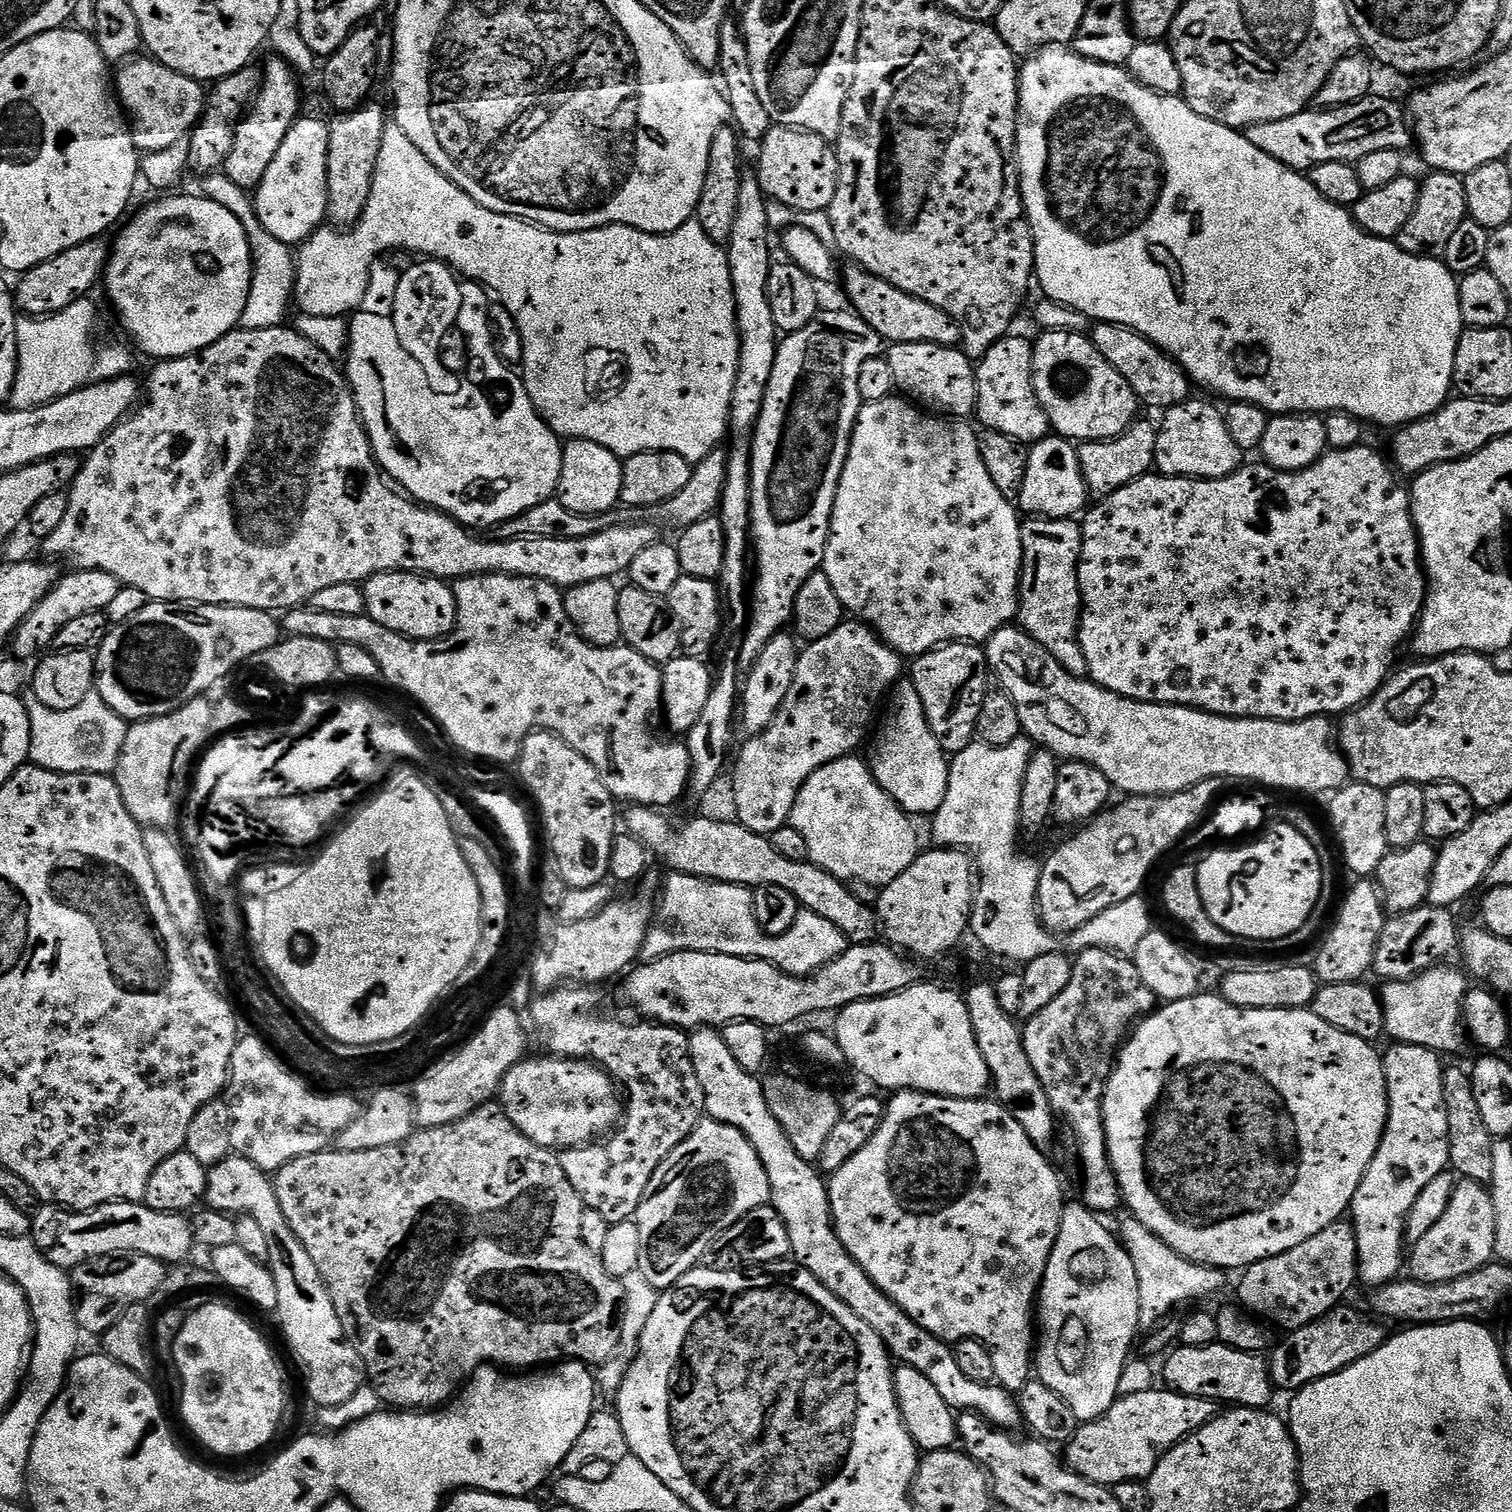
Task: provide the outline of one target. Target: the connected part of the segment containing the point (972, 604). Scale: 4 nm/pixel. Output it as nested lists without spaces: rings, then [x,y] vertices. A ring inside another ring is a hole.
[[[893,394],[885,400],[869,400],[861,403],[860,413],[852,431],[852,441],[848,447],[848,457],[838,482],[838,494],[832,511],[832,533],[828,535],[828,545],[822,570],[838,593],[845,613],[868,625],[881,640],[887,642],[901,657],[915,658],[943,648],[946,644],[967,642],[983,645],[998,630],[1009,627],[1017,619],[1020,610],[1020,571],[1024,561],[1024,543],[1020,533],[1021,513],[1013,501],[1007,500],[994,486],[994,481],[982,462],[978,450],[977,429],[960,418],[949,418],[943,414],[933,414],[917,406],[911,399]]]

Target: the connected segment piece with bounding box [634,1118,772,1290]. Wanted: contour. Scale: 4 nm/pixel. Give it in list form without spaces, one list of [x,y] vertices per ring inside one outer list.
[[[701,1119],[700,1125],[664,1159],[658,1170],[654,1170],[654,1178],[650,1178],[650,1186],[646,1186],[646,1194],[634,1217],[638,1234],[642,1234],[638,1270],[646,1274],[646,1282],[650,1282],[650,1286],[658,1290],[671,1289],[678,1278],[691,1272],[707,1257],[713,1242],[730,1230],[738,1218],[750,1210],[765,1207],[771,1199],[770,1178],[766,1178],[766,1170],[746,1134],[718,1120]]]

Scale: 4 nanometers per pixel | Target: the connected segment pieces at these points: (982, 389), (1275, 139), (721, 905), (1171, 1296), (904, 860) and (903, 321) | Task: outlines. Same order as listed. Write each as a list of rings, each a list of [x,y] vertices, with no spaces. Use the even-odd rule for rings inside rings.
[[[1016,335],[1001,338],[975,365],[977,404],[974,416],[981,420],[984,428],[998,430],[998,434],[1006,434],[1025,446],[1031,446],[1050,435],[1050,425],[1032,381],[1033,341]]]
[[[1369,94],[1363,96],[1358,102],[1337,108],[1313,107],[1290,118],[1278,118],[1278,122],[1258,122],[1247,128],[1246,135],[1251,144],[1258,146],[1258,150],[1262,150],[1262,154],[1270,154],[1270,158],[1282,162],[1286,167],[1293,168],[1301,174],[1308,173],[1322,162],[1355,164],[1357,160],[1366,158],[1366,154],[1375,154],[1378,150],[1394,150],[1403,153],[1404,148],[1413,147],[1414,144],[1414,132],[1410,127],[1409,117],[1401,105],[1399,108],[1394,101],[1376,95]]]
[[[672,872],[669,877],[665,884],[663,881],[659,893],[660,908],[658,904],[652,927],[644,939],[642,956],[645,961],[675,952],[709,952],[765,960],[791,976],[811,976],[850,946],[834,922],[826,922],[826,918],[818,918],[818,914],[807,910],[800,911],[794,926],[790,926],[786,934],[771,936],[760,929],[754,918],[753,889],[719,884],[716,880],[704,880],[685,872]]]
[[[1127,1218],[1118,1227],[1118,1239],[1130,1254],[1130,1262],[1134,1262],[1134,1274],[1138,1274],[1138,1322],[1140,1328],[1151,1330],[1168,1316],[1179,1304],[1187,1300],[1200,1300],[1211,1292],[1216,1292],[1224,1284],[1225,1273],[1208,1264],[1196,1264],[1186,1259],[1178,1250],[1170,1250],[1158,1234],[1154,1234],[1142,1222],[1135,1218]]]
[[[844,756],[810,774],[794,802],[790,826],[806,838],[811,863],[845,882],[883,886],[916,861],[916,832],[909,813],[878,786],[871,767],[858,757]]]
[[[852,262],[842,272],[844,292],[848,295],[851,311],[861,316],[873,330],[889,345],[902,343],[936,343],[938,346],[957,347],[962,340],[962,329],[938,306],[930,306],[922,298],[906,294],[882,278],[868,272],[859,264]]]

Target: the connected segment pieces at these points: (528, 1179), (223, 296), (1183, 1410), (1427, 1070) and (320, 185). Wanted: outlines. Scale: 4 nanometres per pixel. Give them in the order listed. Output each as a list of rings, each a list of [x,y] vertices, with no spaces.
[[[499,1103],[482,1104],[449,1124],[420,1128],[405,1141],[378,1146],[378,1150],[325,1150],[302,1154],[275,1172],[274,1183],[282,1214],[286,1214],[290,1230],[298,1234],[298,1242],[306,1246],[306,1254],[310,1254],[314,1266],[318,1266],[318,1274],[322,1274],[322,1282],[326,1282],[326,1290],[334,1302],[334,1310],[338,1310],[344,1333],[355,1344],[367,1379],[380,1393],[385,1405],[400,1410],[432,1410],[447,1405],[472,1373],[484,1364],[503,1366],[508,1370],[532,1370],[553,1362],[578,1360],[589,1366],[599,1366],[616,1352],[624,1306],[623,1279],[611,1276],[600,1260],[600,1254],[582,1242],[585,1206],[570,1178],[566,1178],[559,1155],[528,1138],[507,1117]]]
[[[176,194],[146,205],[121,230],[120,237],[111,245],[108,267],[102,277],[102,288],[120,311],[125,330],[146,355],[156,356],[157,361],[200,352],[227,332],[237,331],[252,285],[252,255],[242,222],[226,206],[218,206],[218,202],[203,194],[172,195]]]
[[[1164,1386],[1142,1394],[1120,1396],[1096,1420],[1081,1423],[1066,1445],[1067,1467],[1095,1484],[1115,1486],[1132,1481],[1147,1481],[1158,1462],[1178,1442],[1206,1426],[1218,1415],[1217,1401],[1187,1396]]]
[[[1399,1042],[1391,1046],[1393,1048],[1389,1052],[1383,1053],[1384,1076],[1388,1080],[1388,1121],[1384,1127],[1384,1137],[1380,1140],[1378,1150],[1354,1194],[1350,1209],[1350,1223],[1356,1231],[1358,1246],[1356,1274],[1359,1283],[1368,1284],[1369,1289],[1391,1284],[1401,1275],[1406,1264],[1404,1219],[1410,1214],[1418,1194],[1426,1190],[1426,1182],[1430,1182],[1430,1178],[1438,1178],[1438,1174],[1442,1174],[1449,1167],[1446,1098],[1442,1086],[1445,1065],[1440,1064],[1441,1057],[1429,1048]]]
[[[297,117],[290,130],[283,139],[278,152],[274,156],[270,167],[262,182],[255,189],[253,204],[259,221],[266,230],[278,238],[283,244],[298,246],[309,239],[327,219],[328,212],[328,156],[329,130],[331,125],[320,118]]]

